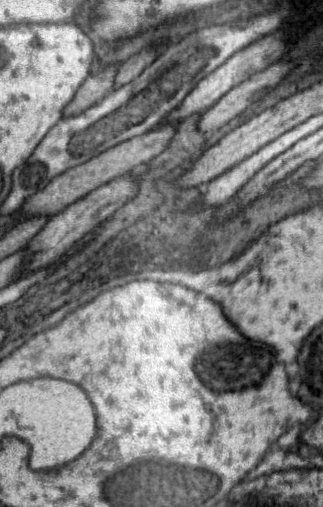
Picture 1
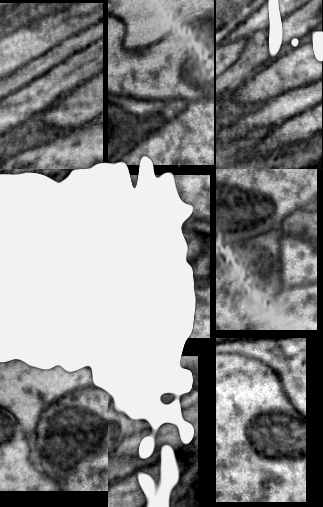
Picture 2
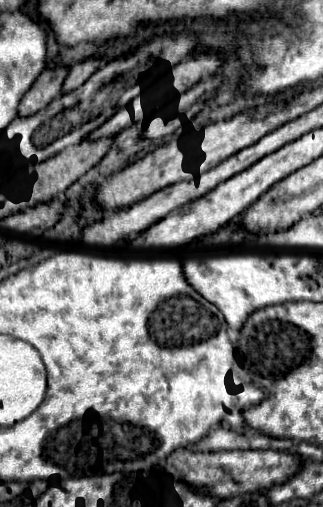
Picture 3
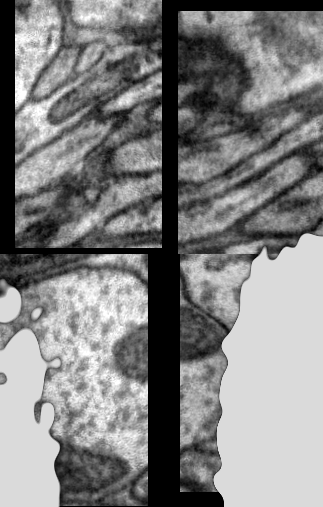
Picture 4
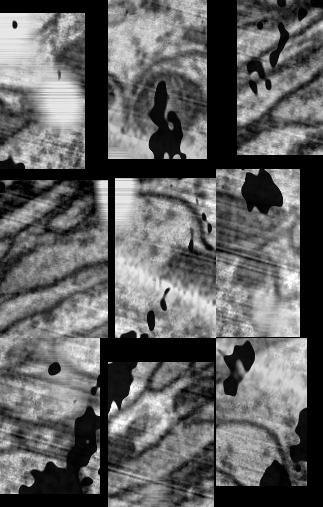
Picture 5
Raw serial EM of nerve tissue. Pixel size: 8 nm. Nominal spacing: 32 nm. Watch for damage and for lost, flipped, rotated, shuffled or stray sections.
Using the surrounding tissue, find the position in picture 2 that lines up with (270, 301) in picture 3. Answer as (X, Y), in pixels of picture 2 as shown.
(59, 392)

